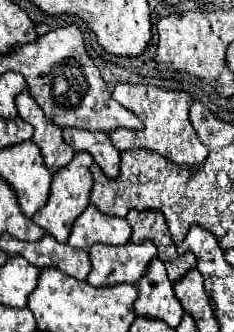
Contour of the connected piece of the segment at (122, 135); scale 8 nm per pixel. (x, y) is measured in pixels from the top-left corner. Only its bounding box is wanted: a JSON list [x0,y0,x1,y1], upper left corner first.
[111,82,207,166]

